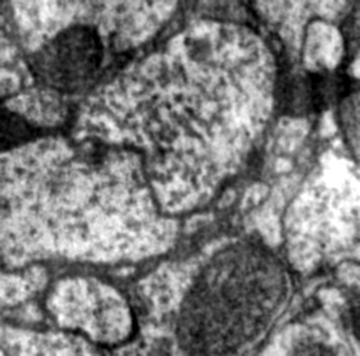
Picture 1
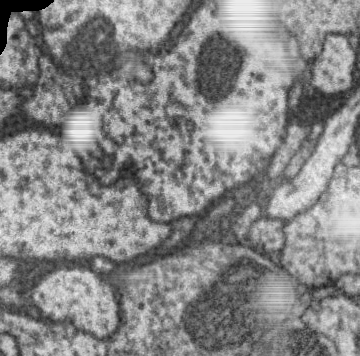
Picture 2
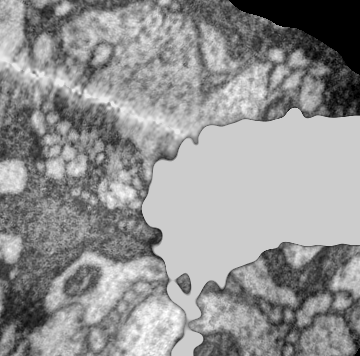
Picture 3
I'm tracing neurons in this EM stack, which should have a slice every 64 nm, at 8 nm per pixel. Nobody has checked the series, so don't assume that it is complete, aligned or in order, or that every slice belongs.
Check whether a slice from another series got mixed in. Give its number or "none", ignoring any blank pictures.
3

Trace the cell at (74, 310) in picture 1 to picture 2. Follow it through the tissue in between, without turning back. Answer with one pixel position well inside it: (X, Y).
(76, 295)

